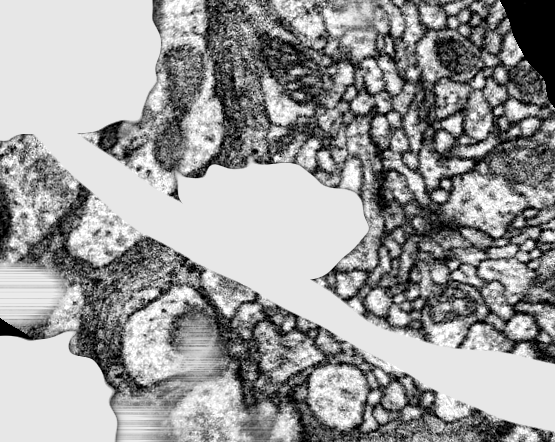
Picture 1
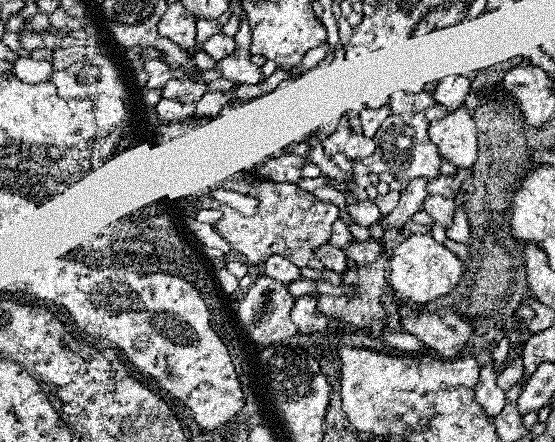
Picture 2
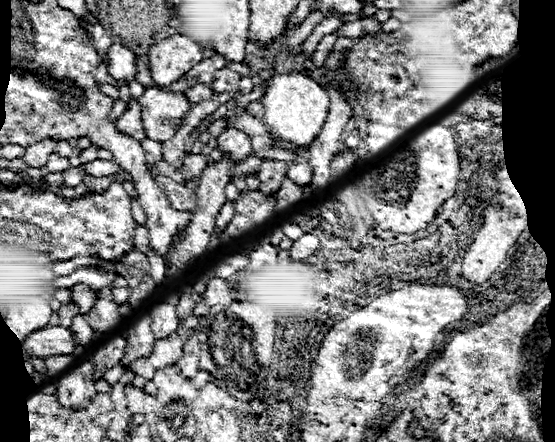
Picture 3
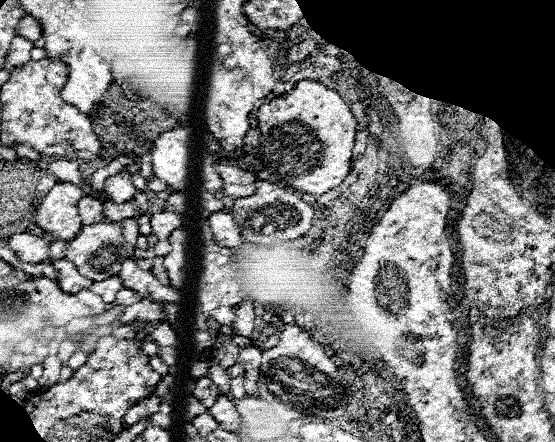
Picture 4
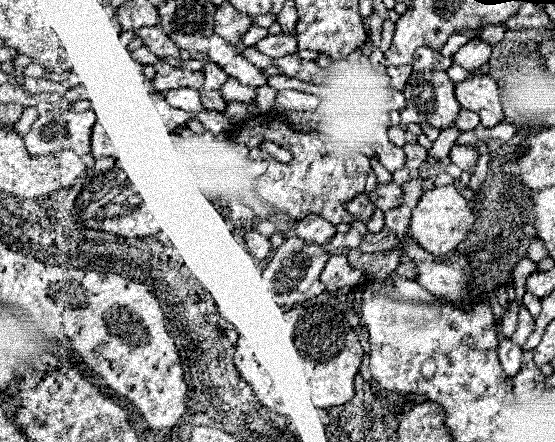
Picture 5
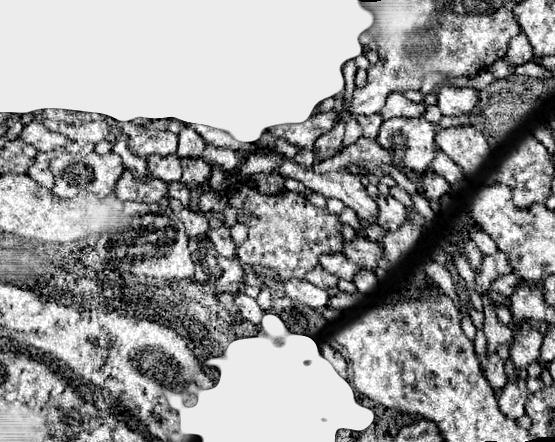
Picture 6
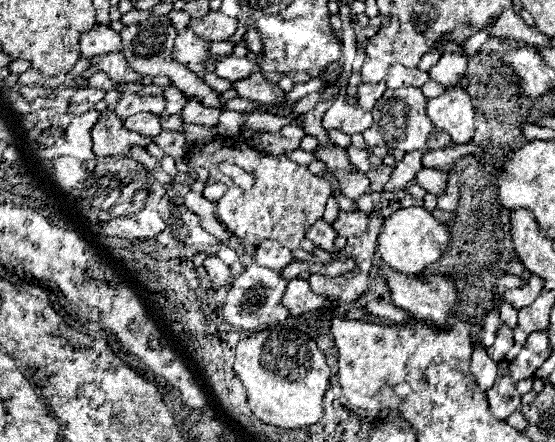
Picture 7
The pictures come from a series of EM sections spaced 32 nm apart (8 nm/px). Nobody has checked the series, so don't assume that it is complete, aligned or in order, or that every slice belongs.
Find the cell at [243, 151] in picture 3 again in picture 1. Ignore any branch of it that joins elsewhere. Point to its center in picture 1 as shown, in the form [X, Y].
[395, 317]

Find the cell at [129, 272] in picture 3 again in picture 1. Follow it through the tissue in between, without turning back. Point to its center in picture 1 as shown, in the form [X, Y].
[444, 141]

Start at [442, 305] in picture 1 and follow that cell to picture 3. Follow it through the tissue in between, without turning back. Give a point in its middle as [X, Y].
[162, 111]

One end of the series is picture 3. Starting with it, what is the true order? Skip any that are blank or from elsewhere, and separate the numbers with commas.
3, 6, 4, 5, 7, 2, 1

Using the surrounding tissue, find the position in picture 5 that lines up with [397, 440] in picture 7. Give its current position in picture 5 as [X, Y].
[425, 420]

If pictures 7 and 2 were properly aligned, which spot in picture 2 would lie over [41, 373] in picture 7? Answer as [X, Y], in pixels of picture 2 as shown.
[53, 383]

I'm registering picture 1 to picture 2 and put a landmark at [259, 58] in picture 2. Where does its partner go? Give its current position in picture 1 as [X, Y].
[449, 186]

